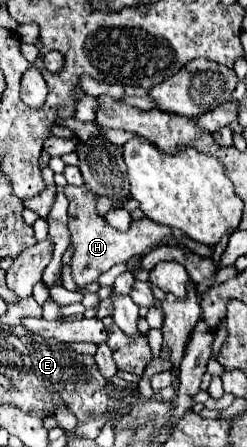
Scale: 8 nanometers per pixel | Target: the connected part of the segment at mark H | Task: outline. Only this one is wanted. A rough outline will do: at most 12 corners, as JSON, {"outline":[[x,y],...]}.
{"outline":[[67,185],[73,279],[85,287],[101,273],[155,245],[175,241],[171,229],[151,219],[121,233],[97,213],[97,197],[85,185]]}

